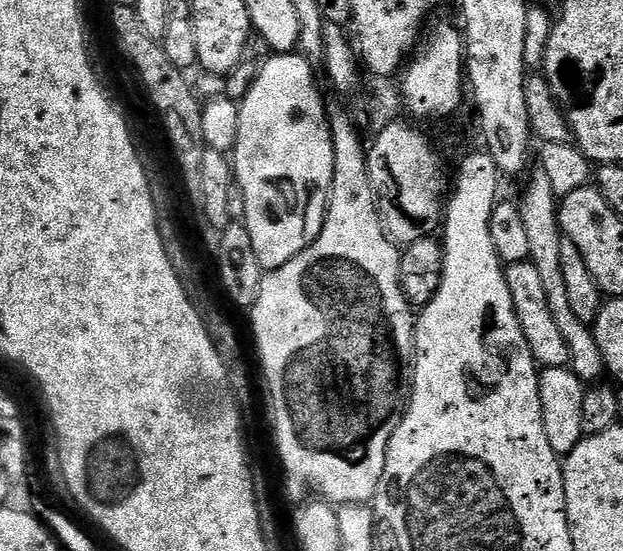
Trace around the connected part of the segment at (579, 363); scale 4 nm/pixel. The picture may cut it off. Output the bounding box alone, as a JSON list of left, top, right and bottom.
[519,167,605,383]

